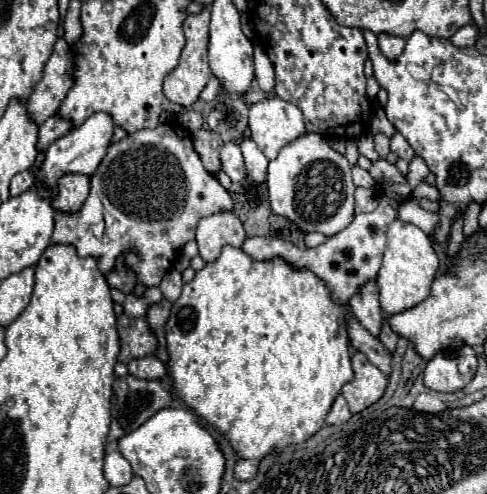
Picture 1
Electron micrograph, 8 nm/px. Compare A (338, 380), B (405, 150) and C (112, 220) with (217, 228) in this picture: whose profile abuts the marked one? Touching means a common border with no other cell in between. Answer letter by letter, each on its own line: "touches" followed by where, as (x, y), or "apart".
A: touches (221, 250)
B: apart
C: touches (208, 215)

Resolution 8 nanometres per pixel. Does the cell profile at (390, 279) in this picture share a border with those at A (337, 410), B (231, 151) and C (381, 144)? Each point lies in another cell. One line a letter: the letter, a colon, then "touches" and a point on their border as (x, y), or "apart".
A: apart
B: apart
C: apart

